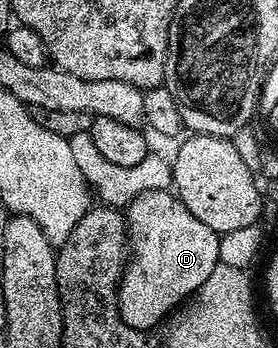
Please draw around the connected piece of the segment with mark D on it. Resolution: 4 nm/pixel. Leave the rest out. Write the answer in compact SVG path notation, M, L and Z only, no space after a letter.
M169 190L139 194L127 205L123 215L129 229L130 253L117 286L119 314L127 326L150 330L176 304L184 305L203 282L207 282L215 266L221 263L221 236L211 230L211 226L203 226L203 222Z

